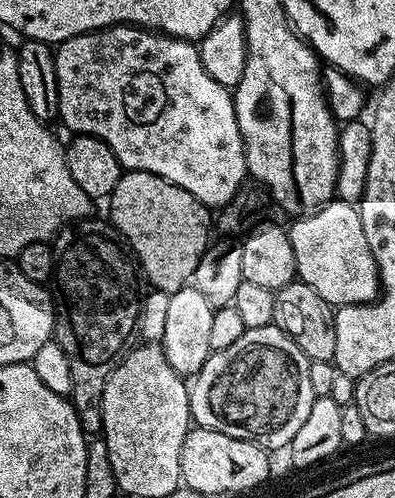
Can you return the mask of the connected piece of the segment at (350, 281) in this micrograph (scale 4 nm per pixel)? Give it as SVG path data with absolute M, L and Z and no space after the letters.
M331 200L316 213L295 217L291 222L294 223L289 223L288 229L301 282L324 296L335 308L359 306L378 297L378 265L372 256L368 236L364 236L357 205Z

